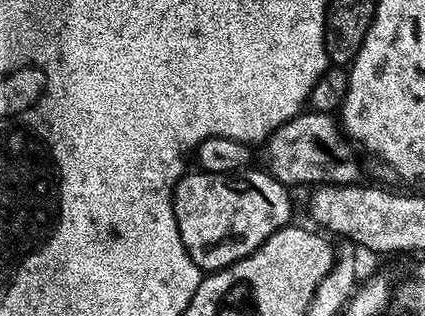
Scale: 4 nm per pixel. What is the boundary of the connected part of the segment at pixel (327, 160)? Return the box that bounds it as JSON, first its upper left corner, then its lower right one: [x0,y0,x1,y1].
[265,110,360,185]

